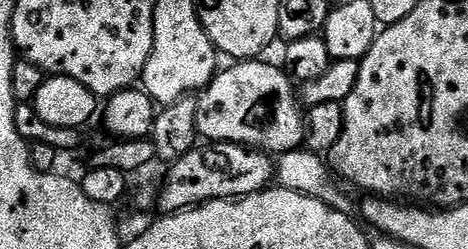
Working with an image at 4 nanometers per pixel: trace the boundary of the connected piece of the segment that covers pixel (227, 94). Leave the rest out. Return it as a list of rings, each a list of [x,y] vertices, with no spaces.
[[[237,61],[226,69],[218,70],[213,80],[205,86],[205,90],[196,96],[197,100],[197,134],[202,140],[212,141],[213,143],[240,143],[250,149],[256,149],[268,153],[270,156],[276,157],[282,155],[285,151],[293,151],[295,148],[302,146],[307,139],[307,115],[303,110],[302,100],[299,98],[298,88],[295,86],[294,80],[288,71],[277,67],[273,63],[261,63],[265,61]]]

